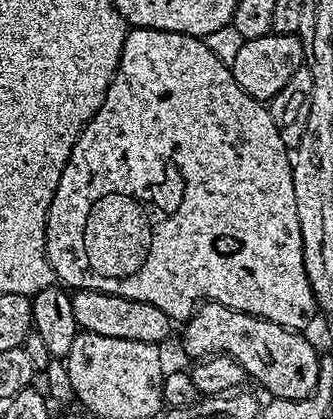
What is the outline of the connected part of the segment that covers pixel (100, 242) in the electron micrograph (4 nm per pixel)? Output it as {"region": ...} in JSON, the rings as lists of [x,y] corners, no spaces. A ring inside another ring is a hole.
{"region":[[[131,28],[128,31],[119,65],[109,82],[105,98],[77,138],[61,174],[61,182],[57,182],[47,215],[47,257],[56,277],[64,280],[62,283],[68,289],[92,288],[130,300],[149,302],[175,322],[184,321],[193,305],[208,298],[282,328],[306,329],[306,324],[315,314],[317,316],[317,307],[303,261],[301,222],[293,194],[292,157],[288,145],[281,142],[281,134],[277,134],[277,126],[273,126],[270,111],[237,86],[225,60],[207,44],[210,43],[186,32],[162,32],[156,28]]]}

